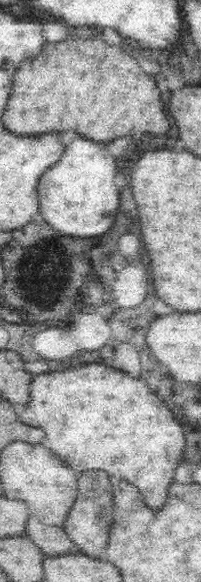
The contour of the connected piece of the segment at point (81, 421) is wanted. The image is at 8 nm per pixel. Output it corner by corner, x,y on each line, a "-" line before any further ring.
98,363
78,369
32,375
20,422
44,432
44,445
68,467
104,469
136,487
146,507
160,509
166,487
184,447
184,436
170,409
150,393
143,377

